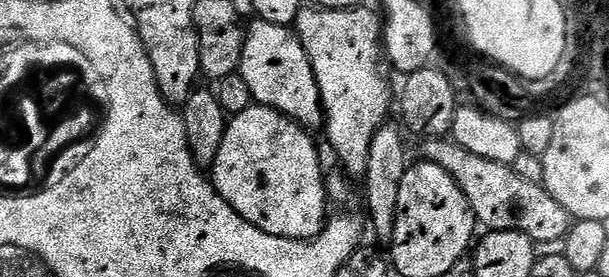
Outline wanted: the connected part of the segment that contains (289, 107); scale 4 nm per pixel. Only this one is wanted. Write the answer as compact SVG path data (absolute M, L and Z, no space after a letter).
M253 18L244 32L238 74L246 85L250 85L252 98L259 106L280 111L287 119L293 119L305 129L323 128L324 108L320 106L318 81L314 77L310 57L306 57L306 49L292 27Z

